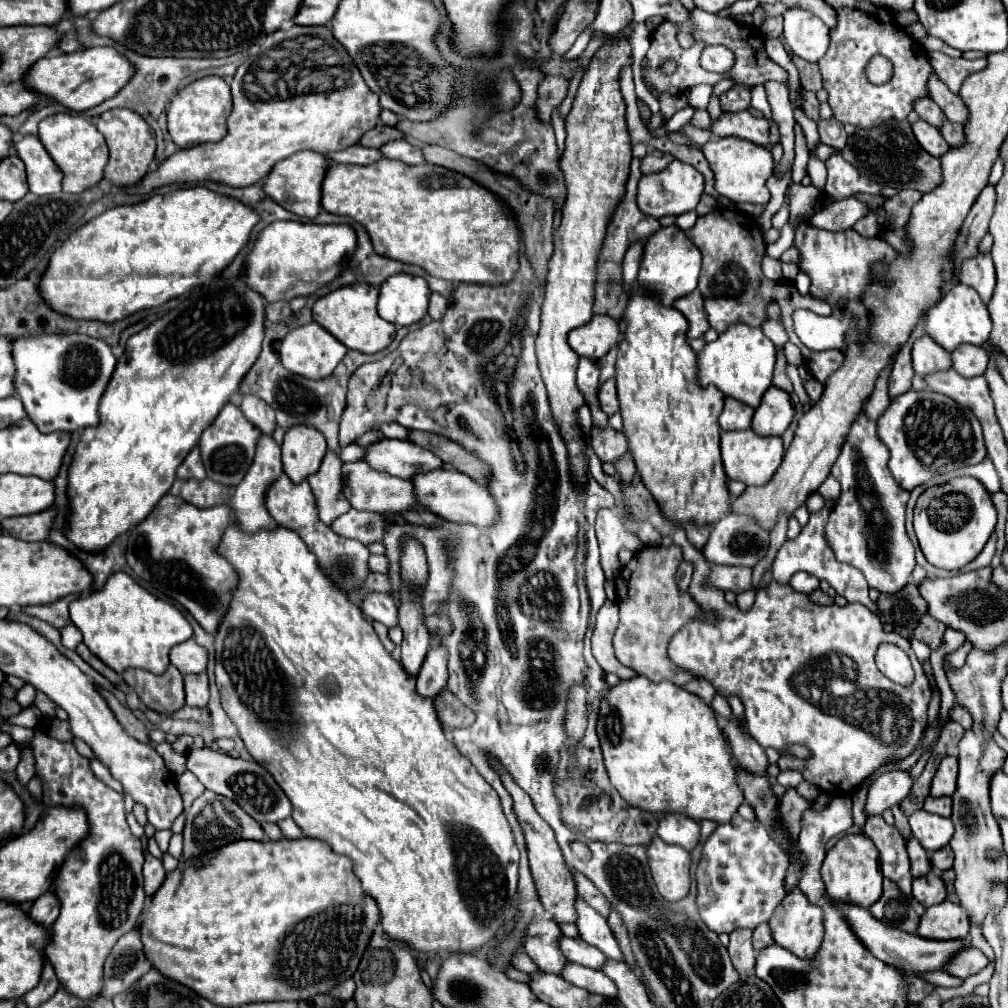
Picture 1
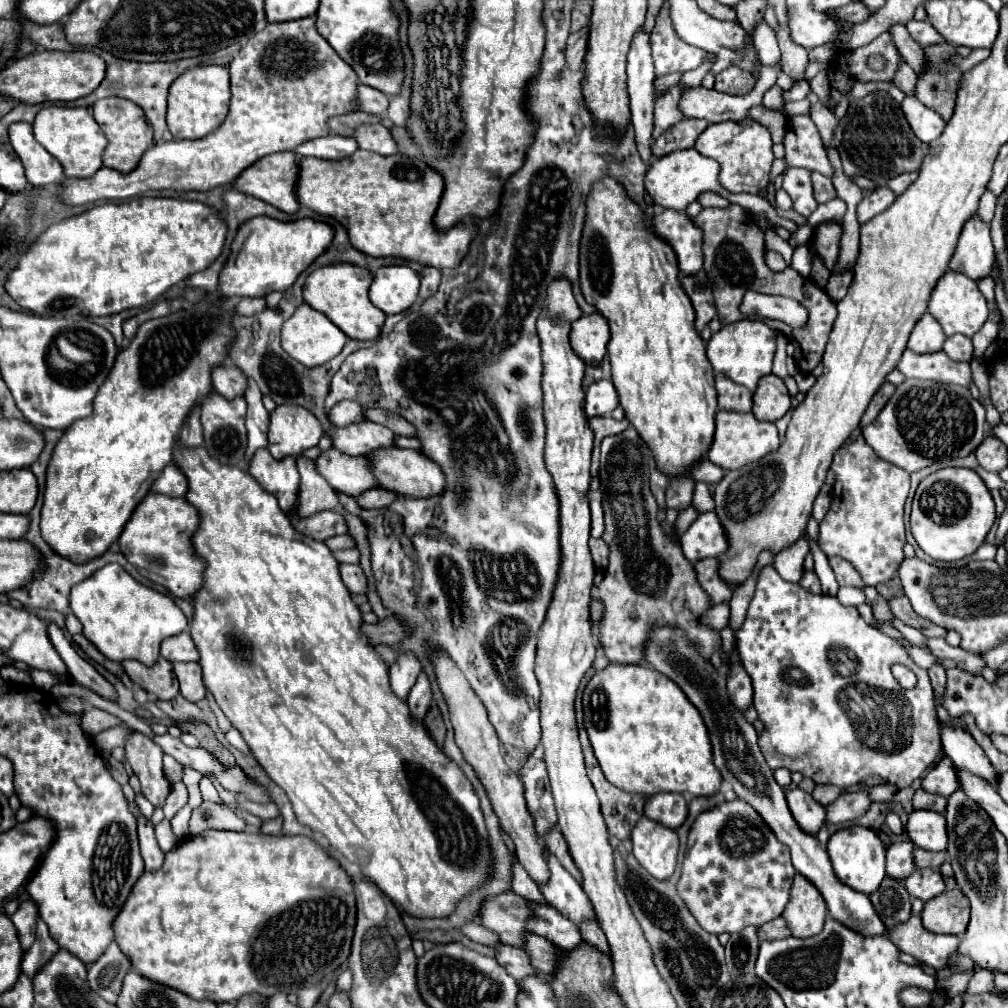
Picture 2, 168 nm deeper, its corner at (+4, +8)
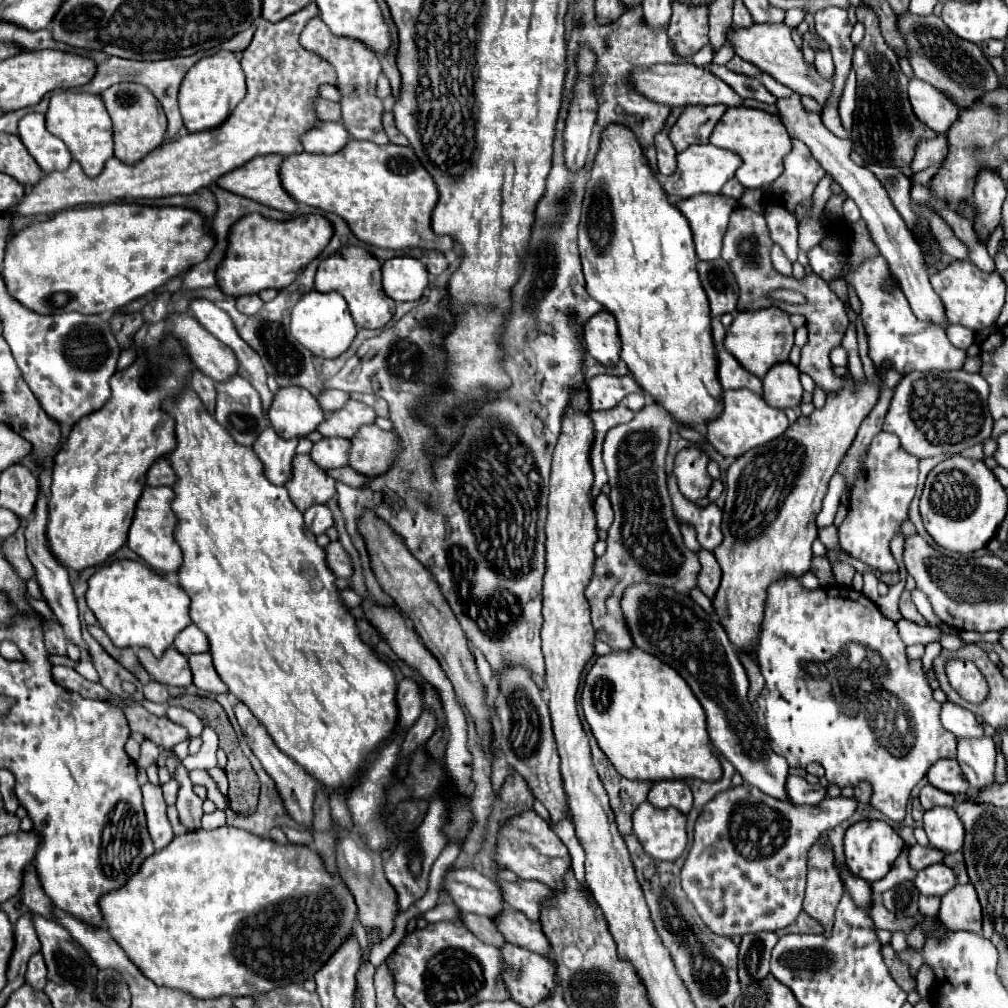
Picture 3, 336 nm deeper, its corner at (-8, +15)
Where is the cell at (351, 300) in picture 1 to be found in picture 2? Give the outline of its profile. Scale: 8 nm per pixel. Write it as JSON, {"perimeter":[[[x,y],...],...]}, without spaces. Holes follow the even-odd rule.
{"perimeter":[[[330,264],[316,268],[304,286],[304,302],[310,304],[314,310],[322,312],[330,322],[334,322],[348,338],[352,340],[376,340],[386,314],[376,308],[368,298],[368,288],[372,284],[372,274],[366,268],[354,264]]]}

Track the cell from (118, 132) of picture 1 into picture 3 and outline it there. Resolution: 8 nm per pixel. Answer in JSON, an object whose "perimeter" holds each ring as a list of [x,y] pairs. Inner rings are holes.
{"perimeter":[[[116,83],[102,93],[106,109],[114,121],[114,157],[122,163],[138,163],[140,157],[156,149],[166,135],[166,115],[158,99],[146,85],[140,83]]]}

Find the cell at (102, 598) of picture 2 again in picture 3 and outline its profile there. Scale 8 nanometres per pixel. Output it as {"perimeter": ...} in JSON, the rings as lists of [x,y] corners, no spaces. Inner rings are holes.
{"perimeter":[[[120,559],[100,567],[88,579],[86,601],[116,647],[146,647],[156,657],[162,657],[162,653],[172,647],[174,637],[192,623],[188,613],[190,597],[184,589],[178,583],[166,581],[144,563],[130,559]]]}

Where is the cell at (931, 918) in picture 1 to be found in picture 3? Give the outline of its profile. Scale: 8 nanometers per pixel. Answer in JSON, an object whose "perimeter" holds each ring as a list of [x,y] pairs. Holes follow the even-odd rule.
{"perimeter":[[[972,883],[952,887],[942,897],[938,917],[944,923],[944,927],[952,931],[964,929],[964,931],[980,933],[982,931],[982,907],[980,907],[980,901],[978,901],[978,895]]]}

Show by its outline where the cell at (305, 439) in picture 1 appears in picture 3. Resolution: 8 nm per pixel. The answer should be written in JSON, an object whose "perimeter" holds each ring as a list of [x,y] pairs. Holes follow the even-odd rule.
{"perimeter":[[[282,387],[272,399],[268,419],[280,437],[304,437],[324,421],[316,397],[300,387]]]}

